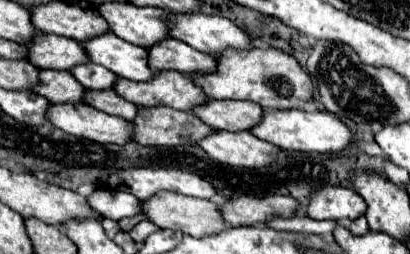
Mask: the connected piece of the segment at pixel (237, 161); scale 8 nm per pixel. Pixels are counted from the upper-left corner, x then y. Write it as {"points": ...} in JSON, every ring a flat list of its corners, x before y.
{"points":[[215,132,199,146,217,162,237,168,263,168,277,160,281,148,259,140,251,132]]}

